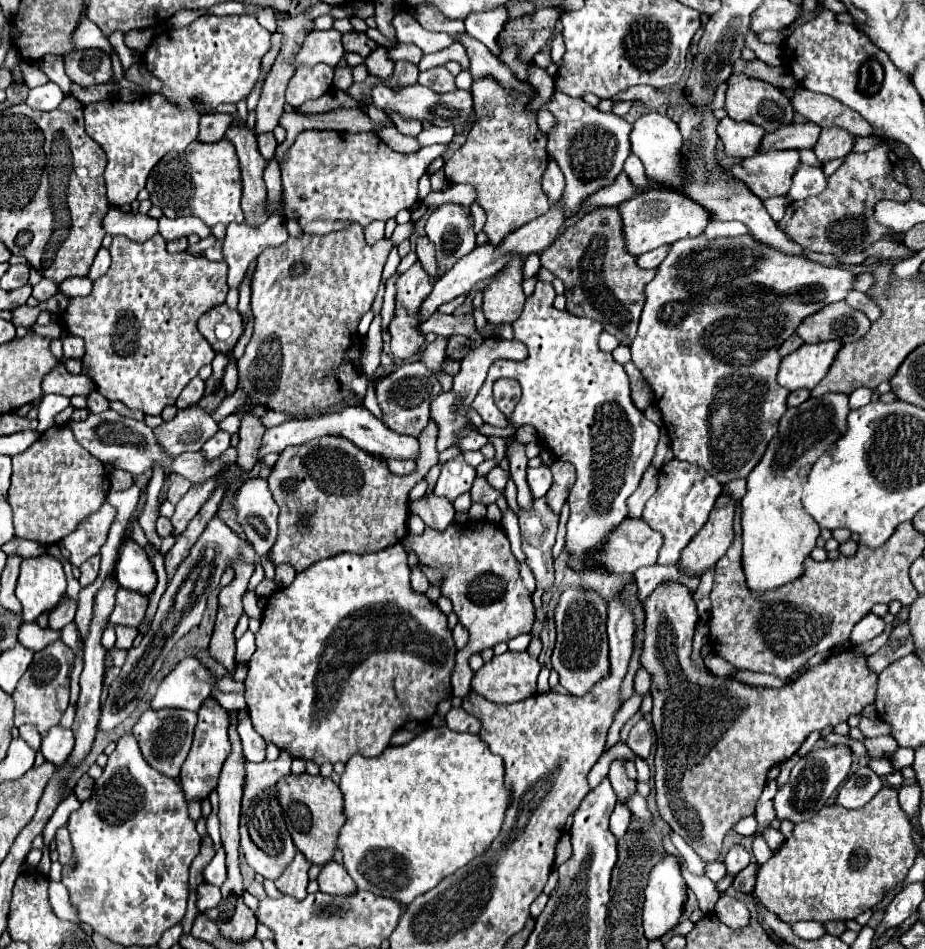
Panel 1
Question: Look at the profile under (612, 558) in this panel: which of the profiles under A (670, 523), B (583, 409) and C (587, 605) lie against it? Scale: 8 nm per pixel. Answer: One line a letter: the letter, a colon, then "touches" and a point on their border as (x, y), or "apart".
A: touches (658, 532)
B: touches (607, 536)
C: apart

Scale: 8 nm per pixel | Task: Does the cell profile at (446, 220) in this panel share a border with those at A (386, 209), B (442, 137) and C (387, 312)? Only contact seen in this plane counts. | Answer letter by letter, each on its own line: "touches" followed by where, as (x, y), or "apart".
A: apart
B: apart
C: apart

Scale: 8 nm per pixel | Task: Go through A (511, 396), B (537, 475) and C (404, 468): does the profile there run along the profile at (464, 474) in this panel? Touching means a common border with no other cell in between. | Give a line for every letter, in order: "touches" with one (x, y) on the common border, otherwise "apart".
A: apart
B: apart
C: apart

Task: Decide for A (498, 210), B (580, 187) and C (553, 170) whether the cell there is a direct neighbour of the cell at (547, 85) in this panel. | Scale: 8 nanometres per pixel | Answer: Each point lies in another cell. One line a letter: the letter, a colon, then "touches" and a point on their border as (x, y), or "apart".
A: touches (529, 109)
B: touches (548, 99)
C: apart

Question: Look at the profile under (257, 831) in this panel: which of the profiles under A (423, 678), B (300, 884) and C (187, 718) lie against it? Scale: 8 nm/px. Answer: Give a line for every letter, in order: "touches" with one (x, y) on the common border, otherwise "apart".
A: touches (287, 753)
B: touches (287, 866)
C: apart

